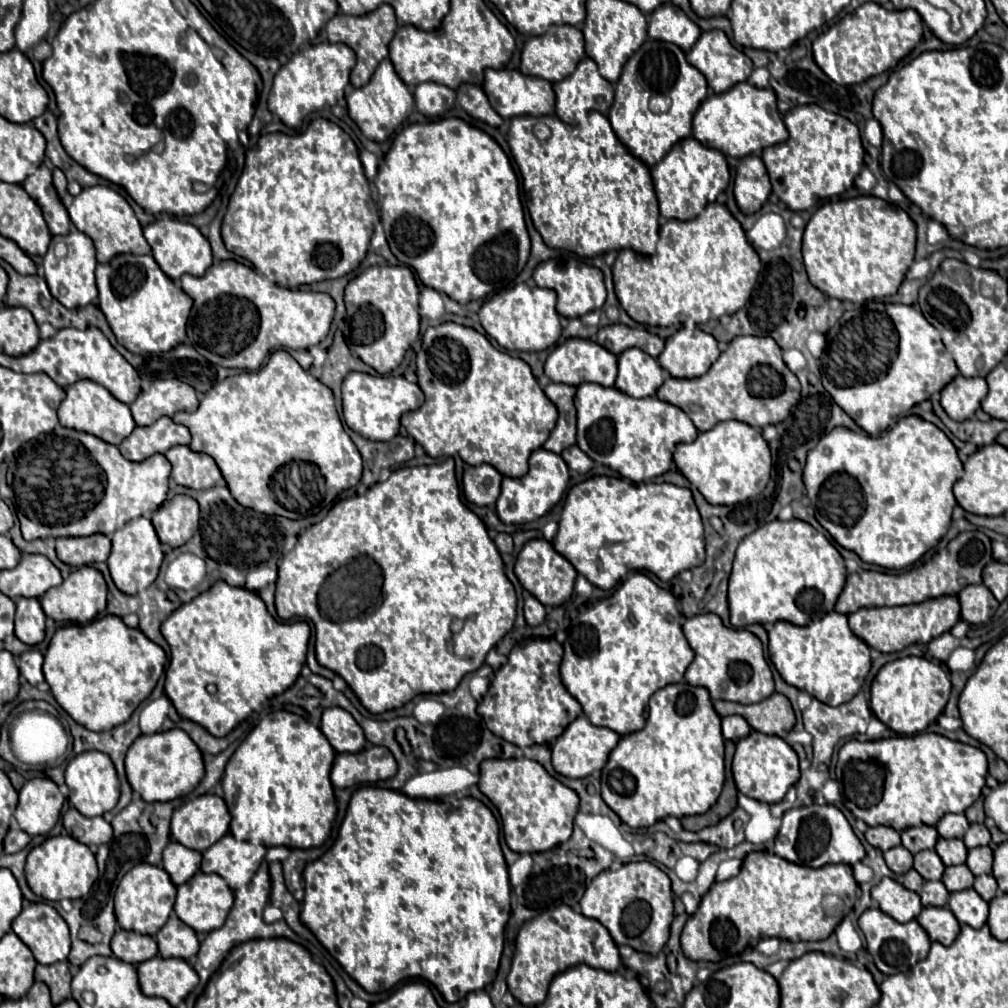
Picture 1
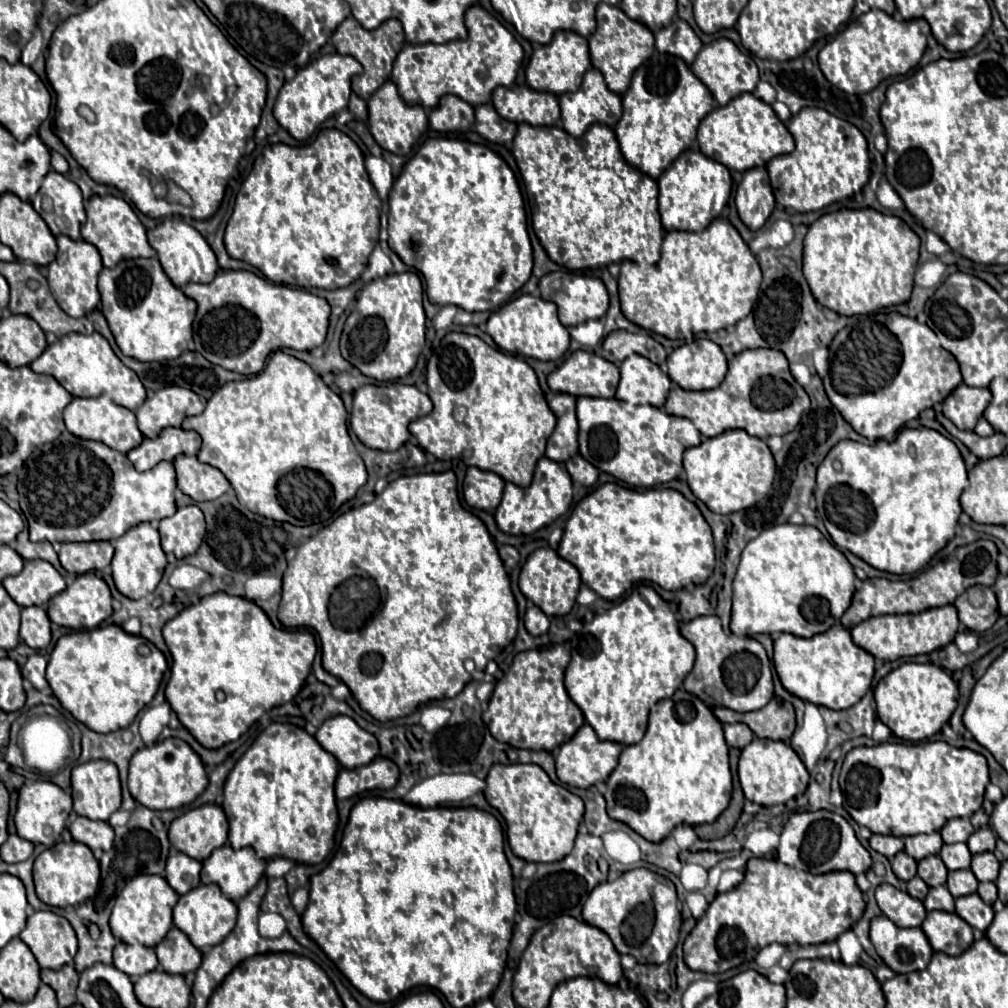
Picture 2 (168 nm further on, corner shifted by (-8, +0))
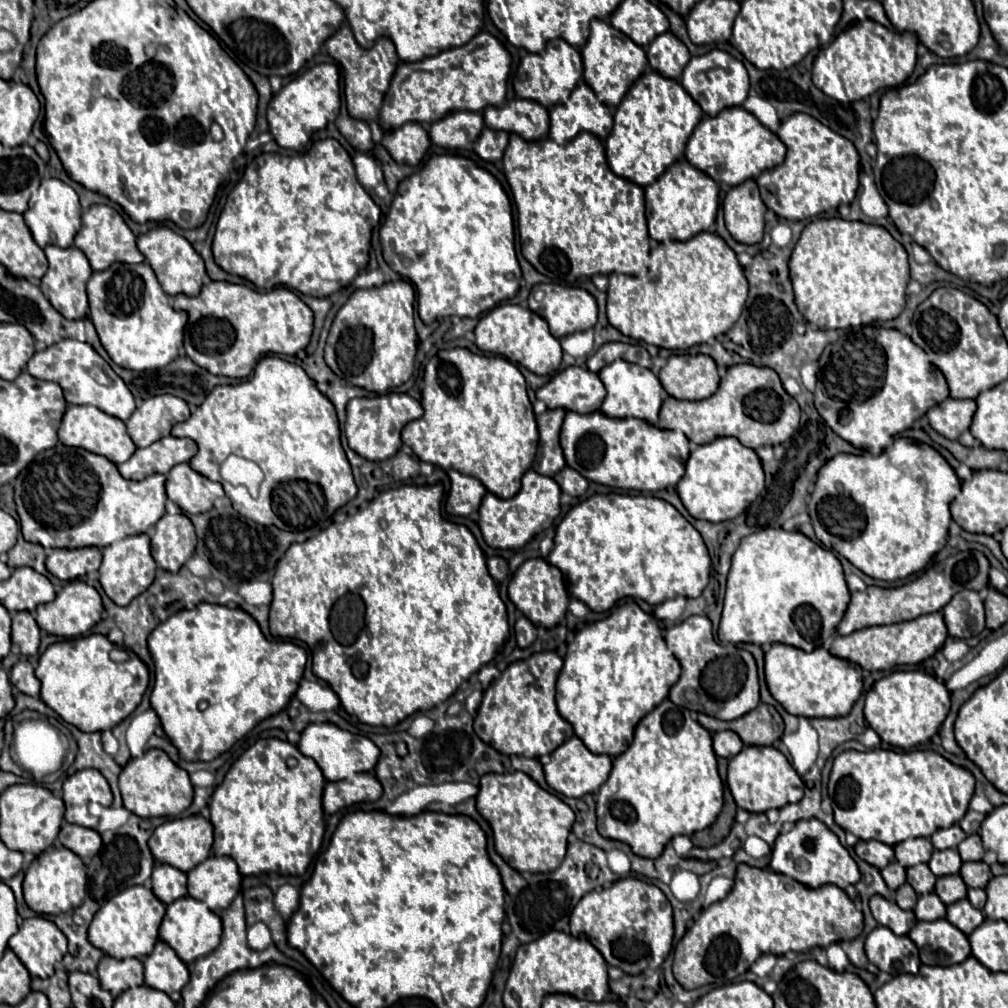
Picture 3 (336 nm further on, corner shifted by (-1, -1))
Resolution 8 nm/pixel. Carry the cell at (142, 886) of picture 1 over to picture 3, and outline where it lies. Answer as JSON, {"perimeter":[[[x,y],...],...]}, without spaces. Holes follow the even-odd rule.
{"perimeter":[[[131,886],[119,892],[117,896],[109,898],[99,912],[95,914],[93,922],[89,924],[89,942],[99,948],[103,954],[113,956],[117,960],[123,958],[139,958],[149,956],[157,938],[159,938],[159,924],[165,916],[165,904],[145,886]]]}

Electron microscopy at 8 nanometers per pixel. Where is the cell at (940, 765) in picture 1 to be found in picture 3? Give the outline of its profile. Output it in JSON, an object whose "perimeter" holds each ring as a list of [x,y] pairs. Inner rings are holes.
{"perimeter":[[[847,750],[835,758],[829,776],[829,796],[833,800],[835,824],[861,840],[879,840],[887,846],[895,846],[907,838],[931,838],[937,828],[957,824],[967,812],[973,790],[975,780],[969,770],[951,764],[933,750]]]}

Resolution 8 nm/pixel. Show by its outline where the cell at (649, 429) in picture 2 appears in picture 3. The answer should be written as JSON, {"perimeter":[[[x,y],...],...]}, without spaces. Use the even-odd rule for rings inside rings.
{"perimeter":[[[567,412],[559,442],[561,442],[565,462],[569,468],[581,472],[581,476],[585,476],[591,482],[611,486],[611,488],[621,488],[621,490],[657,492],[657,490],[675,486],[683,478],[685,460],[689,458],[689,440],[681,432],[661,430],[661,428],[647,424],[645,420],[637,420],[637,418],[625,418],[625,420],[607,418],[601,412],[591,412],[591,414]]]}

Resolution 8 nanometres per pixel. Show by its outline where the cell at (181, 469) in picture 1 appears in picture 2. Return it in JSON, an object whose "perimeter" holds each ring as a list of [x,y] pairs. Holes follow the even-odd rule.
{"perimeter":[[[178,455],[174,459],[174,467],[178,475],[178,487],[196,503],[218,499],[230,489],[224,473],[208,463],[200,463],[198,457]]]}

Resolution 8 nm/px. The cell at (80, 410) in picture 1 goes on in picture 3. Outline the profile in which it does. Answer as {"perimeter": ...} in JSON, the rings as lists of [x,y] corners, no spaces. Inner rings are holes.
{"perimeter":[[[69,406],[65,416],[63,416],[63,422],[59,426],[59,440],[65,446],[85,448],[93,454],[105,456],[113,464],[121,464],[121,462],[129,460],[129,456],[133,456],[133,452],[137,450],[133,440],[127,434],[127,428],[125,428],[123,420],[105,414],[95,406]]]}

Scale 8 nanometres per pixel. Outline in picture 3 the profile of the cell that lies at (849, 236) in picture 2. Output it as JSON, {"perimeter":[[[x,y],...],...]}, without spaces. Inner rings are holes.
{"perimeter":[[[823,218],[801,232],[789,260],[789,278],[797,310],[805,320],[821,330],[857,329],[901,314],[909,262],[905,248],[883,226]]]}

